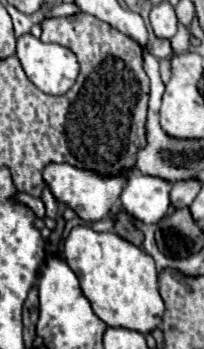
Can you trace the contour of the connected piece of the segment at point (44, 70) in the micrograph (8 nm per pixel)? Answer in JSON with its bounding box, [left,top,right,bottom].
[16,34,80,96]

